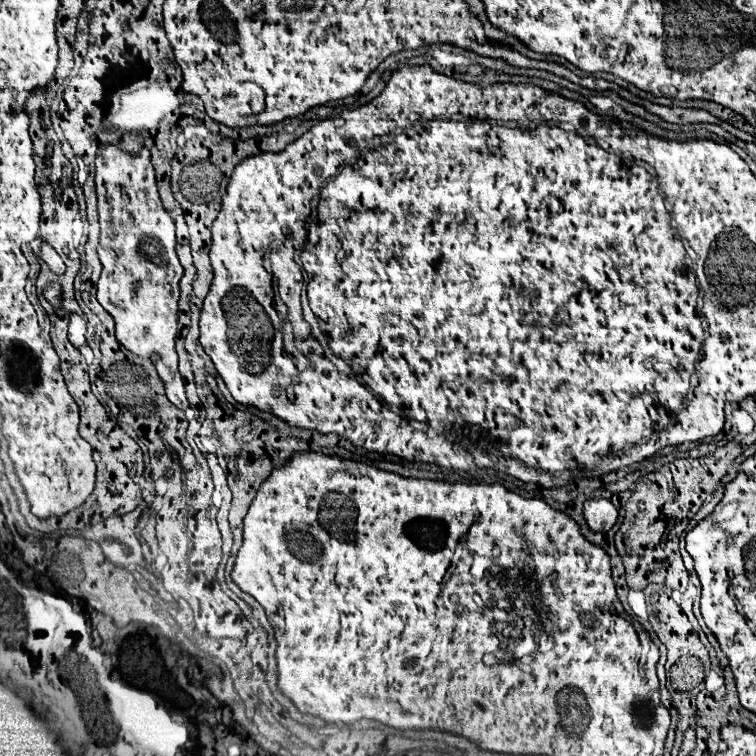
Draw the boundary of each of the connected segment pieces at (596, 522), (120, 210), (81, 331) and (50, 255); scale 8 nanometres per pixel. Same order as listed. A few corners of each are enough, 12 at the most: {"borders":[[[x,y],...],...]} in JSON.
{"borders":[[[605,498],[585,502],[591,532],[609,532],[617,508]],[[105,146],[97,300],[117,340],[177,372],[183,266],[149,150]],[[69,316],[69,340],[75,348],[85,346],[85,320]],[[41,242],[40,258],[62,275],[66,266],[49,244]]]}

